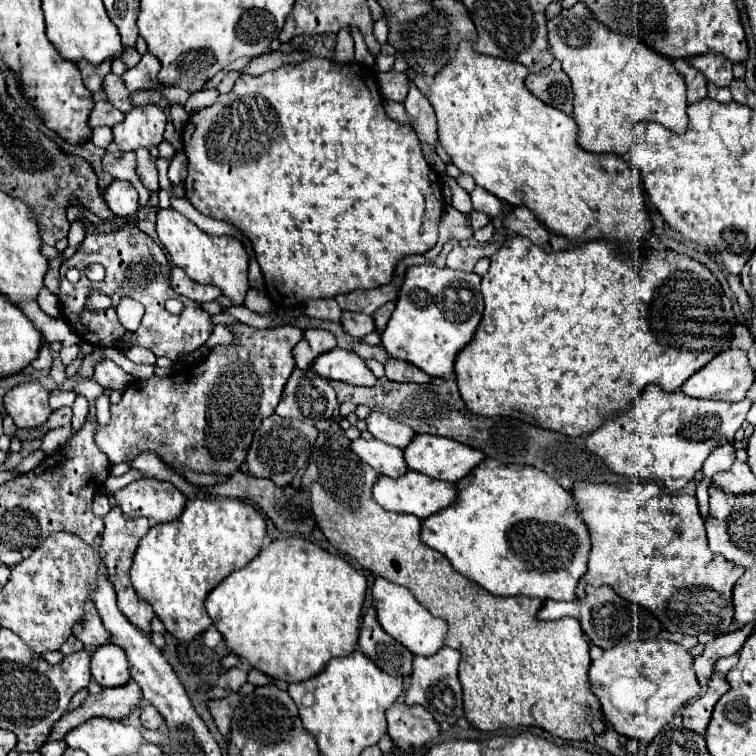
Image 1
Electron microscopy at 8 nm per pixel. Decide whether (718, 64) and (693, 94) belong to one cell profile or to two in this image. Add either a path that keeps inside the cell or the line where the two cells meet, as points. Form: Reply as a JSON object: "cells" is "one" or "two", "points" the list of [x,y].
{"cells":"two","points":[[685,60],[690,66],[701,71],[708,79],[708,82]]}

